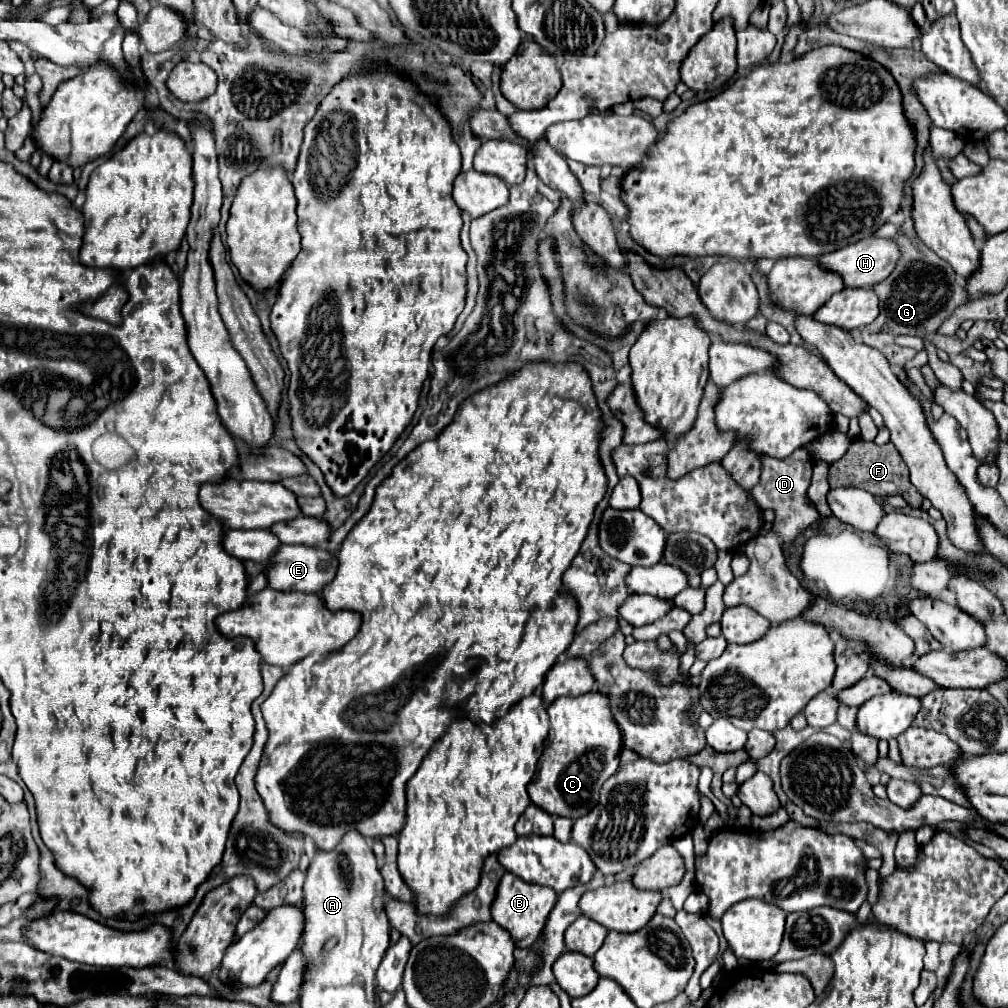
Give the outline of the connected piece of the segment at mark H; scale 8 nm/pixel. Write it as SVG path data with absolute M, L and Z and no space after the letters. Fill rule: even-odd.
M866 237L864 241L846 245L844 249L832 251L824 257L820 257L820 265L828 271L840 273L846 287L874 287L876 283L884 281L900 261L900 247L894 239L880 239L880 237Z

